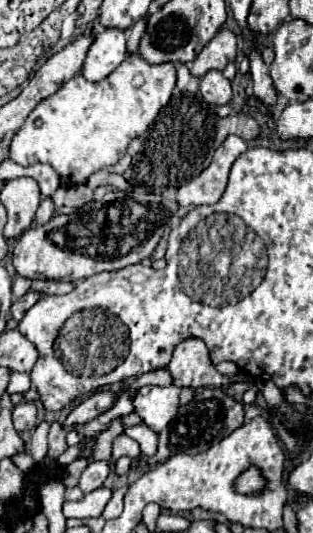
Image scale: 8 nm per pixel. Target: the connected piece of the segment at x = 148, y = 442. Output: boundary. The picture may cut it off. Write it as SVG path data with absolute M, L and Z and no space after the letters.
M136 424L136 426L132 426L130 430L126 430L126 436L130 436L132 440L136 440L136 442L140 444L142 454L152 456L152 454L156 452L158 436L156 436L156 432L152 432L146 424Z

